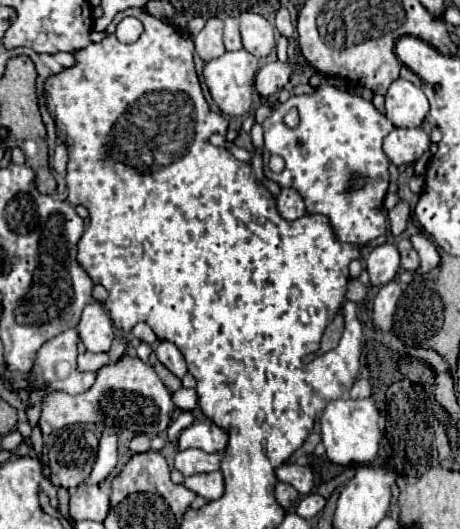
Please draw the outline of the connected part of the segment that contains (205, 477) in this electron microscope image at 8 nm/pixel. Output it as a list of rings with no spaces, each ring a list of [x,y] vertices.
[[[208,472],[208,474],[194,474],[184,480],[184,486],[196,492],[206,500],[216,500],[224,494],[224,478],[222,472]]]

